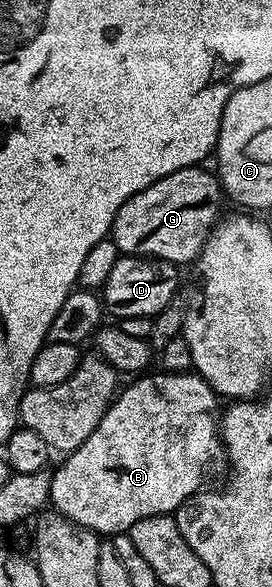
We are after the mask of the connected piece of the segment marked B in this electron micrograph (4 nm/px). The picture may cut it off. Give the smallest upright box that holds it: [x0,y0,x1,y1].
[50,373,225,537]

